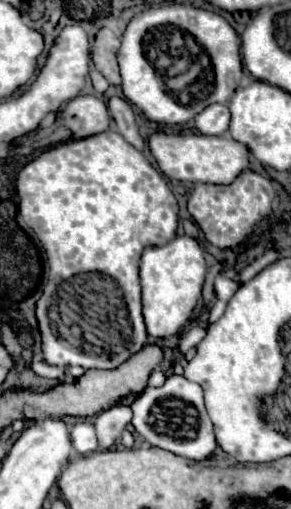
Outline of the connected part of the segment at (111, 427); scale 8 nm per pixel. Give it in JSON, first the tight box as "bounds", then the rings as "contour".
{"bounds":[95,406,131,450],"contour":[[[113,406],[105,412],[101,412],[95,420],[99,448],[109,450],[129,422],[131,422],[131,408],[129,406]]]}

